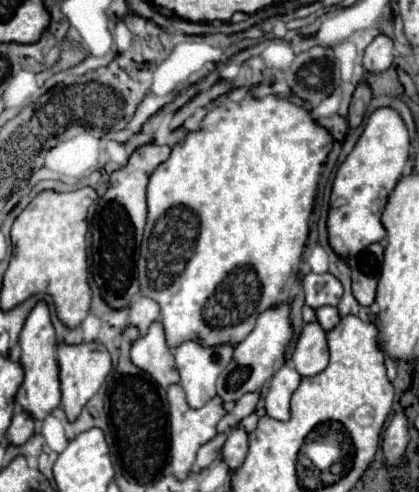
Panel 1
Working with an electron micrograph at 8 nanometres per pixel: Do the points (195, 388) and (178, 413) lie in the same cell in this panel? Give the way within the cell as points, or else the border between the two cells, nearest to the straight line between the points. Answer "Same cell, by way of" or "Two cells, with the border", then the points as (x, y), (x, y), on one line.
Two cells, with the border (179, 384), (184, 389), (188, 406), (193, 409), (202, 408), (202, 406), (205, 406), (217, 395)

